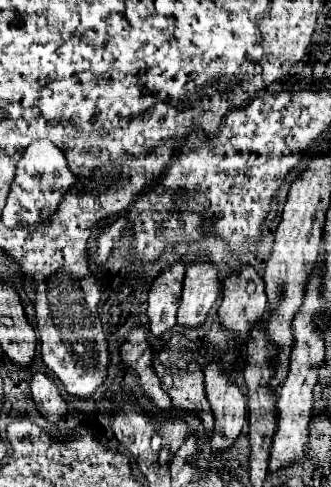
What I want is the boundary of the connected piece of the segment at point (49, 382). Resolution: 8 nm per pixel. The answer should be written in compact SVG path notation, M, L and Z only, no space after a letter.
M34 372L32 380L30 380L30 390L32 390L32 398L34 398L36 408L50 422L56 424L60 416L66 416L68 404L60 396L60 392L58 392L58 388L50 376L46 376L44 372Z

